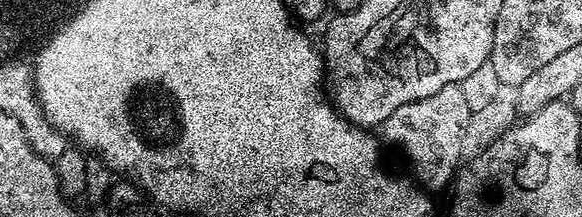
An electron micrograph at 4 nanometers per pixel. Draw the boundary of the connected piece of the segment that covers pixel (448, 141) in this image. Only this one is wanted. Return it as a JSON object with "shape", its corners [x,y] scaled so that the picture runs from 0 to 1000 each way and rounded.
{"shape":[[[773,382],[765,392],[765,410],[751,410],[751,429],[737,429],[737,447],[703,465],[703,484],[689,484],[689,502],[675,502],[672,535],[655,571],[655,604],[665,618],[668,654],[692,677],[694,705],[713,747],[711,820],[735,885],[749,889],[775,820],[780,829],[790,783],[789,747],[796,733],[796,673],[802,659],[809,553],[813,525],[790,387]]]}

